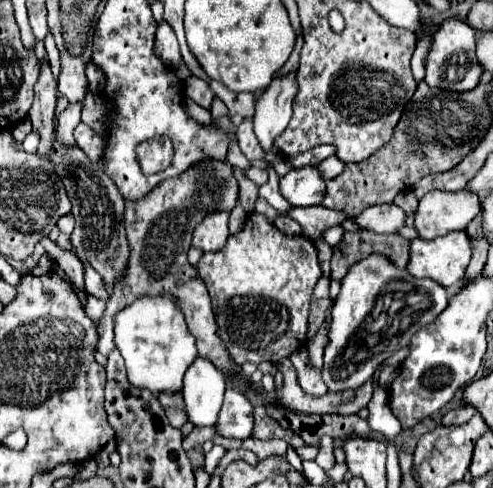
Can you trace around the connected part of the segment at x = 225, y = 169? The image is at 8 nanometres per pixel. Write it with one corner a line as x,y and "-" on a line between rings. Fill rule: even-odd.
206,160
206,164
198,164
198,168
190,168
190,172
178,178
164,180
148,196
140,200
134,202
126,200
124,224
130,244
130,256
124,274
114,282
112,294
106,300
106,310
100,320
98,352
108,356
108,352
114,348
114,316
124,306
132,304
142,294
170,292
176,296
178,306
186,316
186,324
190,332
196,336
198,354
202,358
208,358
226,376
226,380
238,380
244,376
242,366
238,366
232,360
224,342
216,334
218,324
214,320
206,284
202,282
196,268
186,258
196,224
210,212
232,210
236,206
236,200
238,200
238,182
232,176
232,166
228,162
218,162
218,160
210,162

